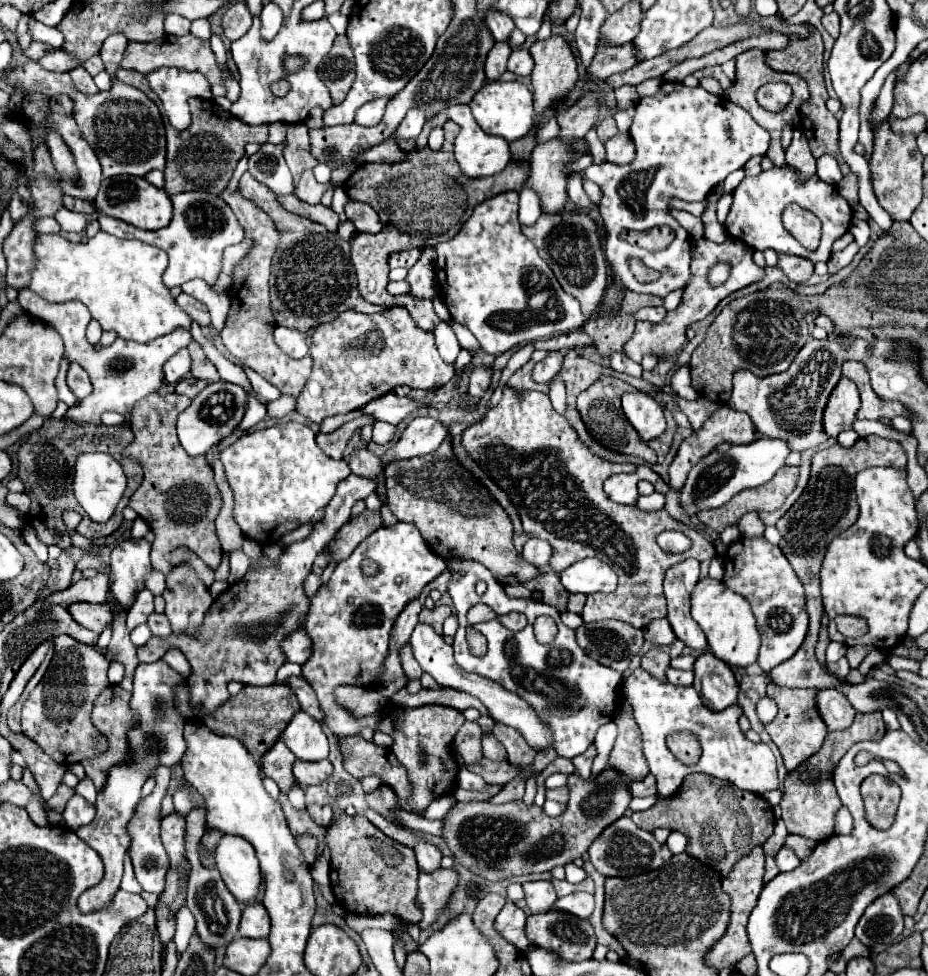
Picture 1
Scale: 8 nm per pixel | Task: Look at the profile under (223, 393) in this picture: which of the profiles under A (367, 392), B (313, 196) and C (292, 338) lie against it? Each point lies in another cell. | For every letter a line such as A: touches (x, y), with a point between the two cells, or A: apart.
A: apart
B: apart
C: apart

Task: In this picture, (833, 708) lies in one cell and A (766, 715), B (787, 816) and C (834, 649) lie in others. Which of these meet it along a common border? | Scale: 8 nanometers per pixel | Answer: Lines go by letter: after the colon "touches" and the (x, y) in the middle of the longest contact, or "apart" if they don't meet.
A: apart
B: touches (847, 727)
C: apart

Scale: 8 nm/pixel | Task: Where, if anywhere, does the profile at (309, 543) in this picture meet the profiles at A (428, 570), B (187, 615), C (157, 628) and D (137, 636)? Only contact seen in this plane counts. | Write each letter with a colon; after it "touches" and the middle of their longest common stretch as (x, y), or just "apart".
A: touches (306, 613)
B: touches (198, 626)
C: touches (161, 637)
D: touches (145, 643)

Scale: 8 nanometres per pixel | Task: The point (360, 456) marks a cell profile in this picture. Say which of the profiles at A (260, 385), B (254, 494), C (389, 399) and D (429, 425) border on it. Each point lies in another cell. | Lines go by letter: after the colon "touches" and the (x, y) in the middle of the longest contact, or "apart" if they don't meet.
A: apart
B: touches (349, 467)
C: apart
D: touches (380, 465)

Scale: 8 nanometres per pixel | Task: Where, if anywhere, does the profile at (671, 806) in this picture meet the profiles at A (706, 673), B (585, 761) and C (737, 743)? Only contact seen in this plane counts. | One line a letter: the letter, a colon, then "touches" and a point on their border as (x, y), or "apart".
A: apart
B: apart
C: touches (714, 777)

